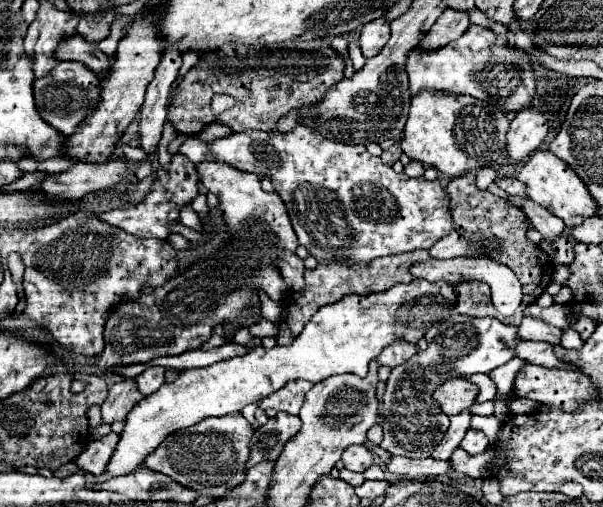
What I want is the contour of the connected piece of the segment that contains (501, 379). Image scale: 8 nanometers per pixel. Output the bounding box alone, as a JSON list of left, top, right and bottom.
[488,358,526,398]

